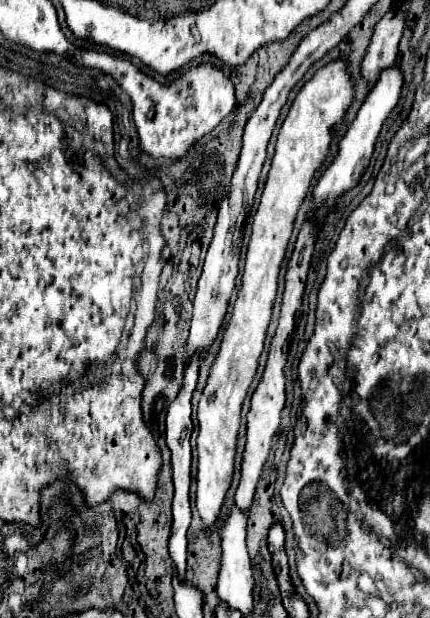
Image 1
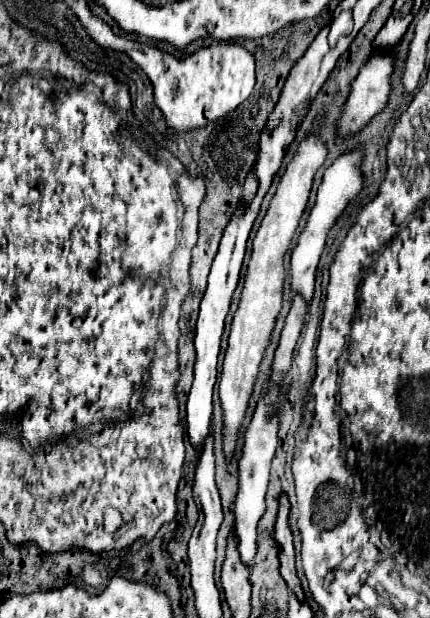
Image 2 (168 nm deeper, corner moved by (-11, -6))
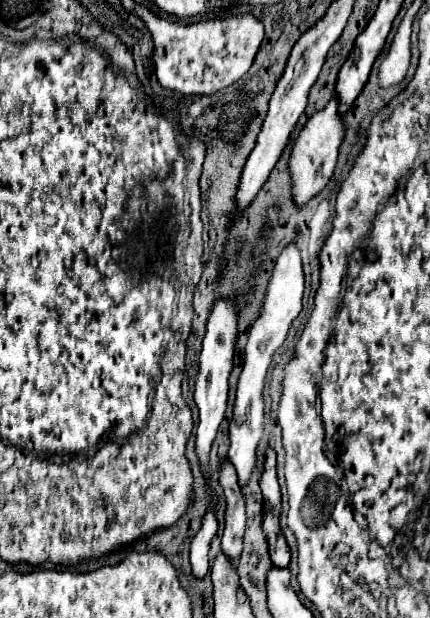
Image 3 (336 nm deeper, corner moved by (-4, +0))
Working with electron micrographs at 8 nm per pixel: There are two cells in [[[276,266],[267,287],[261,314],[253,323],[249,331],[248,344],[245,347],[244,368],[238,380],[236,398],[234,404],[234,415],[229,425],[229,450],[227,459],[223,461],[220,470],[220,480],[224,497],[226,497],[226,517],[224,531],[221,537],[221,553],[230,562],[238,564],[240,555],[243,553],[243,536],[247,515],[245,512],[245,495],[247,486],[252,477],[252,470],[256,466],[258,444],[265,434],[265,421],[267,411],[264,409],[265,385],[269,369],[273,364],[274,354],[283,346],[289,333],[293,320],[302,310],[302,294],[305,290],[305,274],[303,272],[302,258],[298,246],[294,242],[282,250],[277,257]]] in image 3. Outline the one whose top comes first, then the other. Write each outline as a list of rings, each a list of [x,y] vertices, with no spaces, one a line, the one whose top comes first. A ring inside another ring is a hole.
[[[294,242],[282,250],[277,257],[276,266],[267,287],[261,314],[253,323],[249,331],[248,344],[245,347],[244,368],[238,380],[236,398],[234,404],[234,415],[229,425],[229,450],[227,461],[230,461],[238,477],[241,493],[247,495],[247,486],[252,477],[252,470],[256,466],[258,444],[265,434],[265,421],[267,411],[264,409],[265,385],[269,369],[273,364],[274,354],[283,346],[289,333],[293,320],[302,310],[302,294],[305,290],[305,274],[303,272],[302,258],[298,246]]]
[[[224,460],[220,470],[220,480],[224,497],[226,497],[226,517],[221,537],[221,553],[230,562],[238,564],[243,553],[243,536],[247,515],[245,512],[245,495],[241,493],[238,477],[230,461]]]

